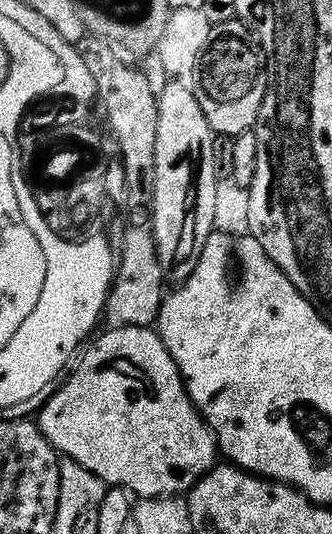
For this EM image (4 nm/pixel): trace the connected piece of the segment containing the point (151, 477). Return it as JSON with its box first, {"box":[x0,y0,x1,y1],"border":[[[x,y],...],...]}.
{"box":[38,327,218,500],"border":[[[143,327],[108,329],[96,344],[93,342],[83,352],[84,360],[75,364],[76,372],[59,384],[60,392],[40,411],[38,426],[61,456],[85,467],[109,488],[122,487],[141,500],[183,496],[212,470],[218,459],[218,444],[212,428],[205,424],[204,416],[192,404],[187,386],[155,387],[152,384],[156,371],[150,360],[140,356],[144,351],[143,335],[146,335]]]}

